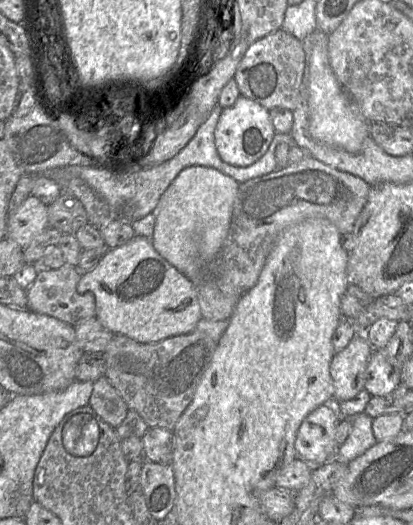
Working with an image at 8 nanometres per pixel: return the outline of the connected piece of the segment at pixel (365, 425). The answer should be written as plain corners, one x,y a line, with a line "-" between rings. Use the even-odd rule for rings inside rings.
365,413
340,416
340,420
349,419
351,430
343,445
339,448
333,461
348,463
362,455
377,443
372,431
373,418

